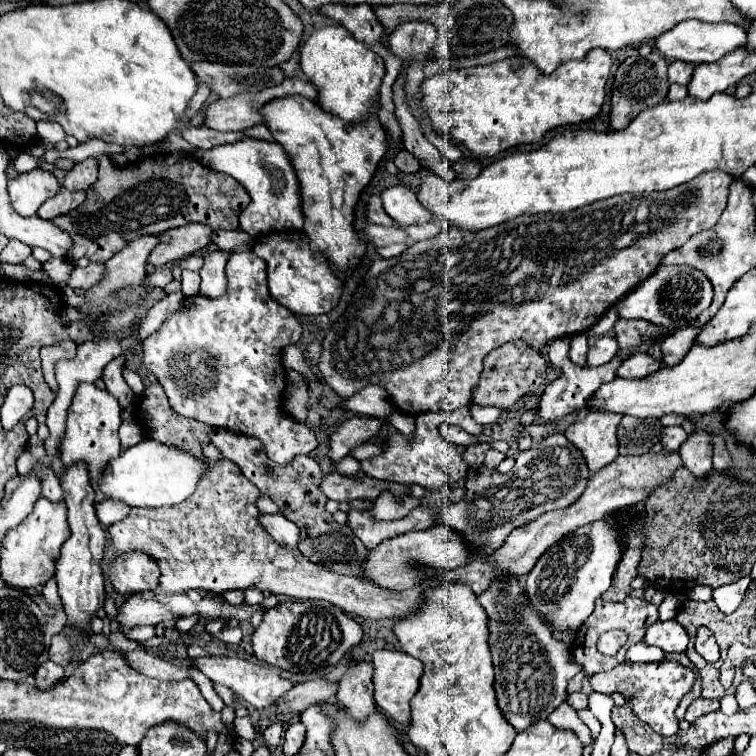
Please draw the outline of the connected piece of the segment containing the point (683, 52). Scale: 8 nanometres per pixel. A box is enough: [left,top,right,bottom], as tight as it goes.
[656,20,748,64]

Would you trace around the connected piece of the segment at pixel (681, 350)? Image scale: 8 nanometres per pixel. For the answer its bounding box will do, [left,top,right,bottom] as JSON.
[658,328,698,366]

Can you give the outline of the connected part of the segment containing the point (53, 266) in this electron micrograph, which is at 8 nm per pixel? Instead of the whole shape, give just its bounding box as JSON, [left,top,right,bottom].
[42,258,74,282]

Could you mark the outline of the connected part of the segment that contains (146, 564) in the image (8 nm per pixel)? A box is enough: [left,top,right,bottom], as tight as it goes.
[110,550,160,598]

